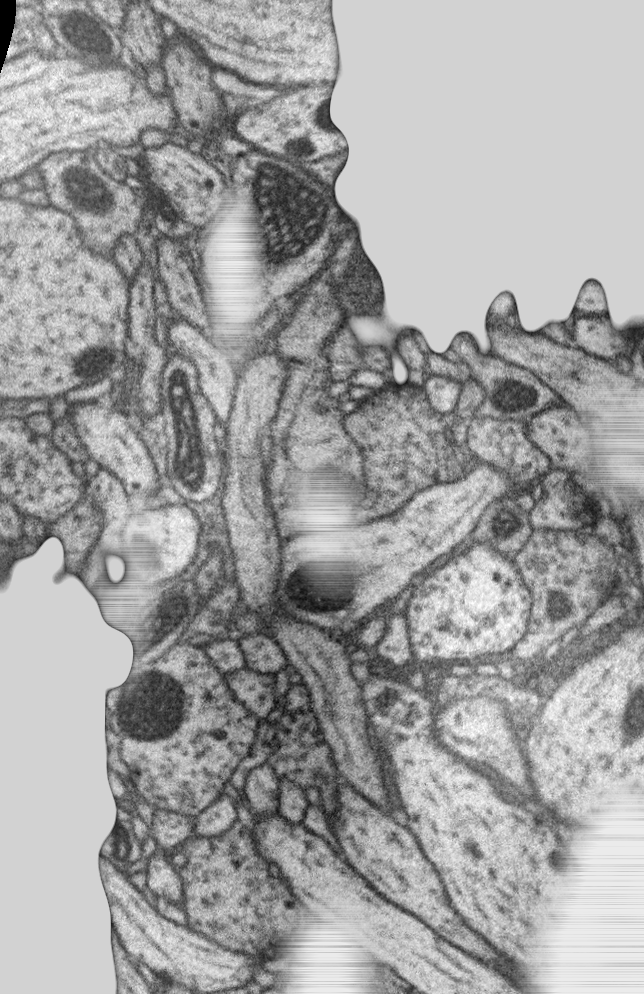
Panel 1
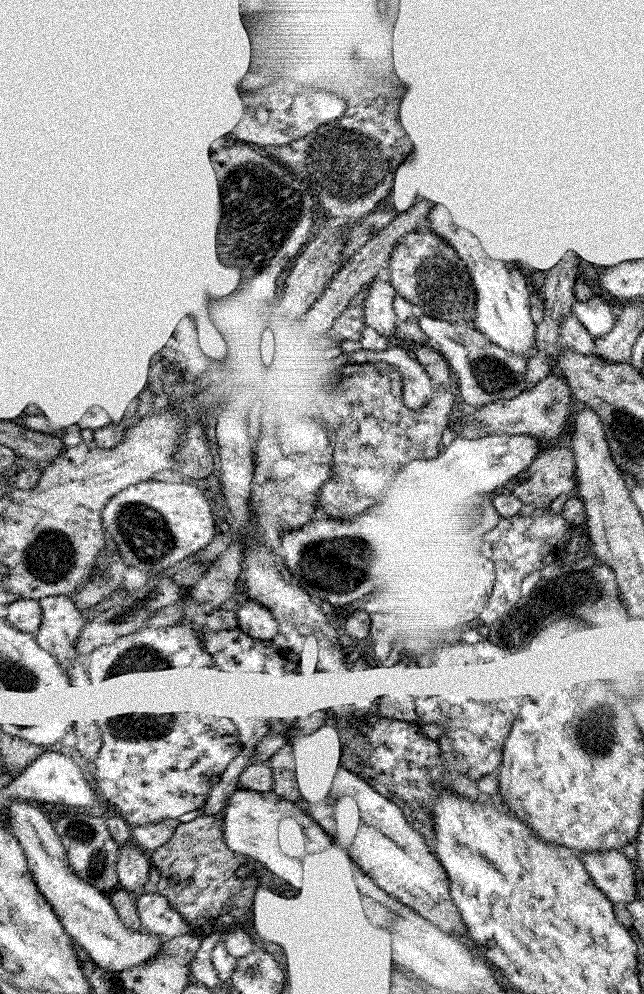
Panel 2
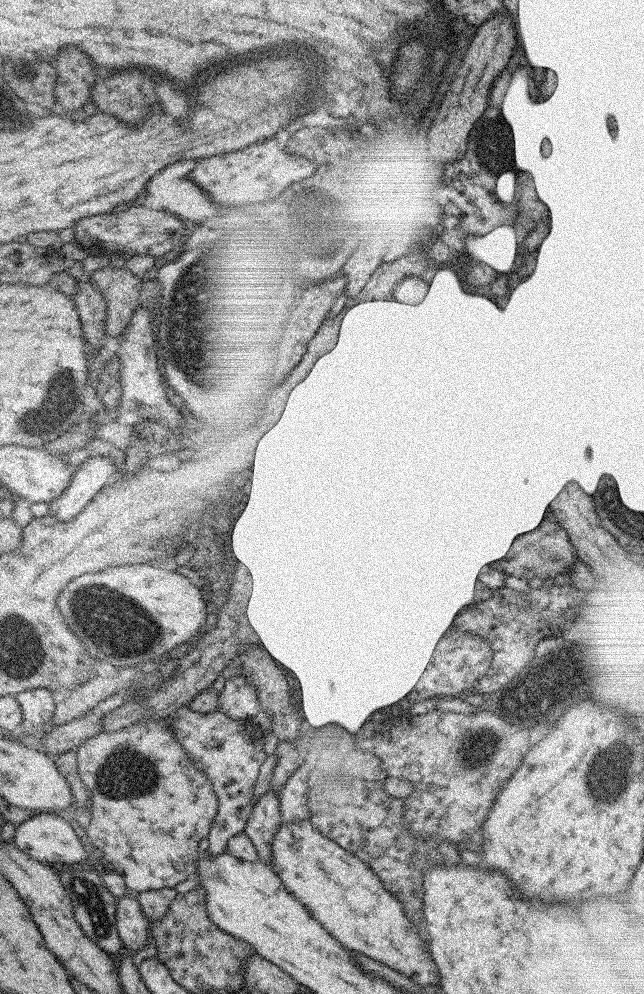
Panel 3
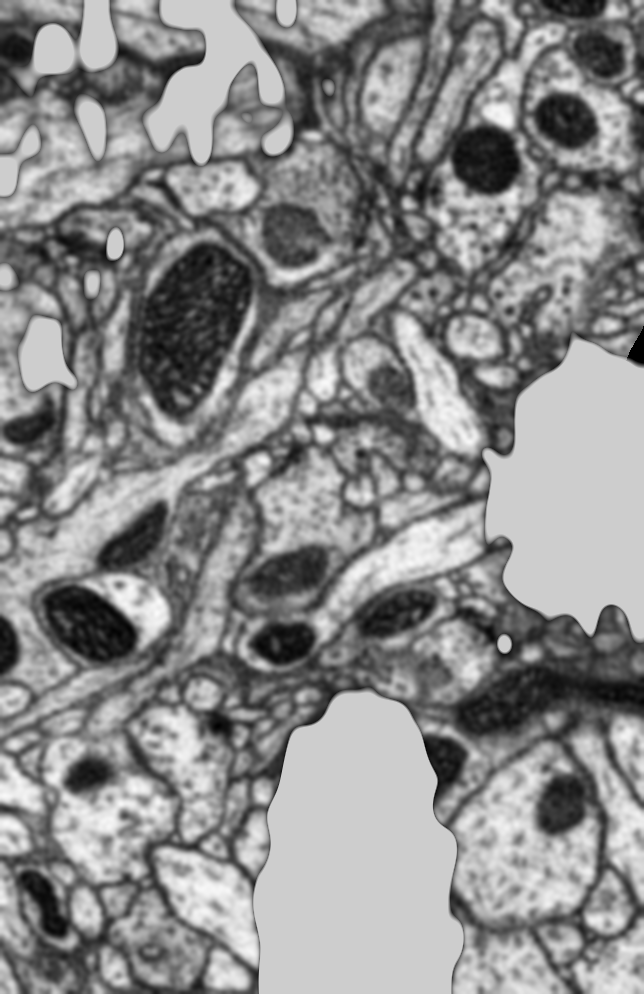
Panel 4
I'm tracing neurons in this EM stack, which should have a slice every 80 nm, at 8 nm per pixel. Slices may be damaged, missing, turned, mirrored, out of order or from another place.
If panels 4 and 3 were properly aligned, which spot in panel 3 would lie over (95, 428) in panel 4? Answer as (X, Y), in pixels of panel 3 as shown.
(116, 419)

